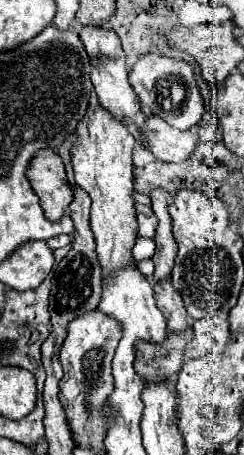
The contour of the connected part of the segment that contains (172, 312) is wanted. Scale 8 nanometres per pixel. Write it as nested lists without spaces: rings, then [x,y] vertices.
[[[170,280],[156,284],[154,292],[156,292],[156,304],[164,314],[164,318],[168,320],[168,332],[174,334],[184,332],[192,324],[192,318],[188,316],[184,302],[180,300],[180,294],[172,288]]]

